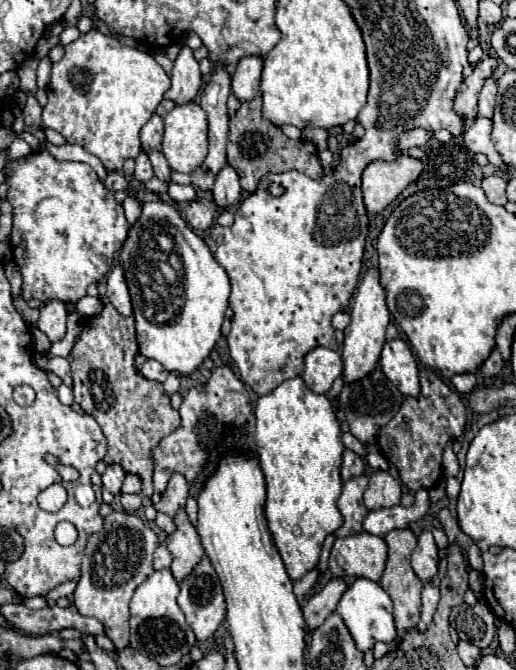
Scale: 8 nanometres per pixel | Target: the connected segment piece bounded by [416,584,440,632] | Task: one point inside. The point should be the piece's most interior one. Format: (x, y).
(430, 595)

